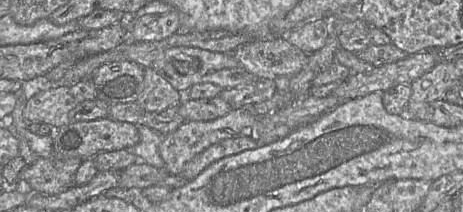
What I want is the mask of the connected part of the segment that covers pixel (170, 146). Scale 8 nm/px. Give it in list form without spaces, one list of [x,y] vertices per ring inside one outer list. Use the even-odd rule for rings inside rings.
[[[231,109],[225,116],[214,120],[184,121],[174,132],[162,137],[159,153],[165,164],[164,170],[172,175],[180,175],[188,162],[209,146],[226,138],[253,137],[253,126],[257,119],[248,109]]]

